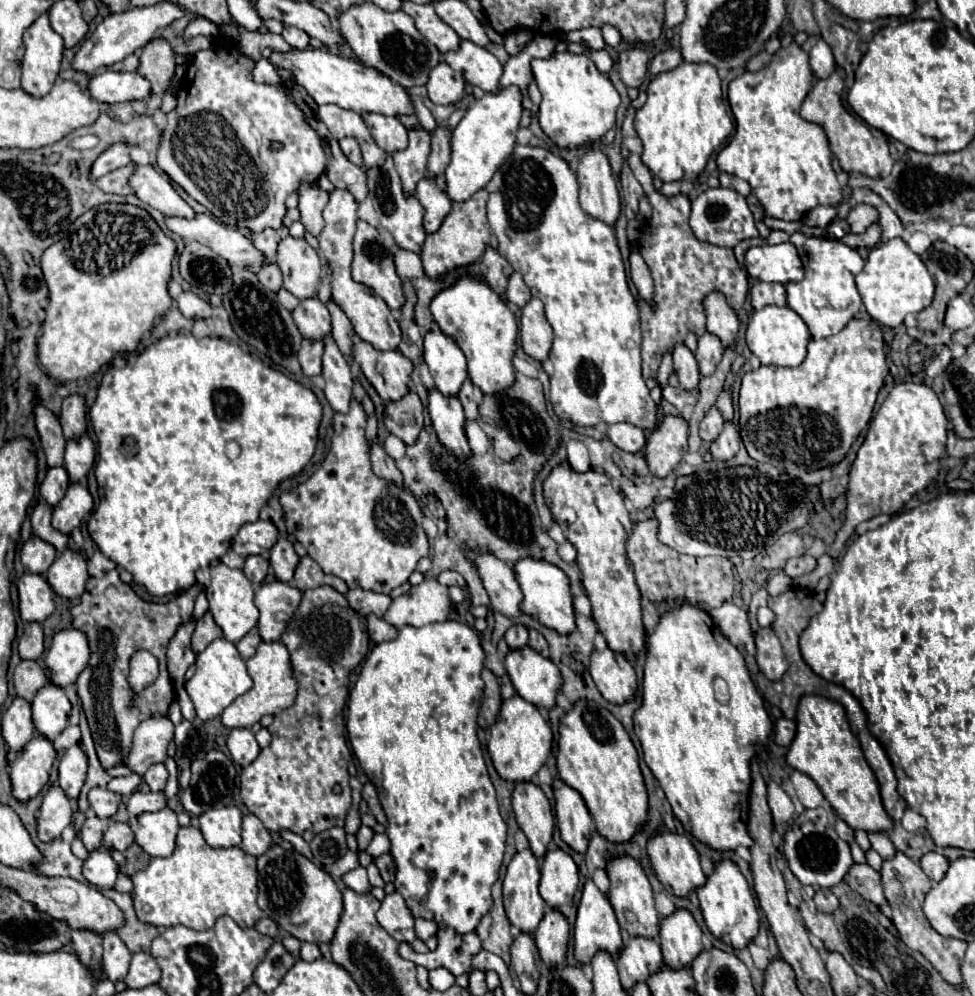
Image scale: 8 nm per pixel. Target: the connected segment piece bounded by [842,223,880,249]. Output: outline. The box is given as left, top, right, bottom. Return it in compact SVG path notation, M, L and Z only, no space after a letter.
M874 223L874 225L868 227L866 233L862 233L862 235L852 235L852 233L848 233L842 241L848 243L852 249L856 249L856 247L860 247L860 249L872 249L872 247L880 241L880 225Z

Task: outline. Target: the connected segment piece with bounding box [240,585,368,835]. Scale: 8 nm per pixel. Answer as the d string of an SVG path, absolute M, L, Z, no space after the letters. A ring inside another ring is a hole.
M330 585L306 589L302 603L288 621L280 641L286 645L290 653L292 675L298 683L296 699L288 709L274 715L274 723L268 727L272 735L270 745L264 747L256 757L256 761L252 761L252 765L248 765L242 771L240 775L242 801L248 807L248 811L264 823L268 831L290 829L302 835L304 831L322 833L324 829L330 827L344 827L346 813L352 805L348 787L348 769L346 769L346 763L352 759L352 755L346 745L344 721L340 715L348 699L348 675L368 653L366 617L360 617L360 613L350 609L346 597L336 589L332 589ZM316 713L320 713L320 721L314 719ZM334 785L340 785L342 791L334 793Z

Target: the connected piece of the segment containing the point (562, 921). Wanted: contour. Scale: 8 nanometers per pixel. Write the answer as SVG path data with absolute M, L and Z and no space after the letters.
M546 909L546 915L534 933L534 941L542 961L550 969L552 965L564 963L568 951L568 937L570 937L570 927L566 917L558 909Z

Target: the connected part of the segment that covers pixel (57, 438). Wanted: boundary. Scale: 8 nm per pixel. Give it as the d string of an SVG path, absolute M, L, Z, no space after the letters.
M36 407L34 409L34 417L36 417L36 429L40 433L42 439L42 447L48 459L48 467L52 465L64 465L64 447L66 447L66 439L62 435L62 427L58 423L58 419L44 407Z

